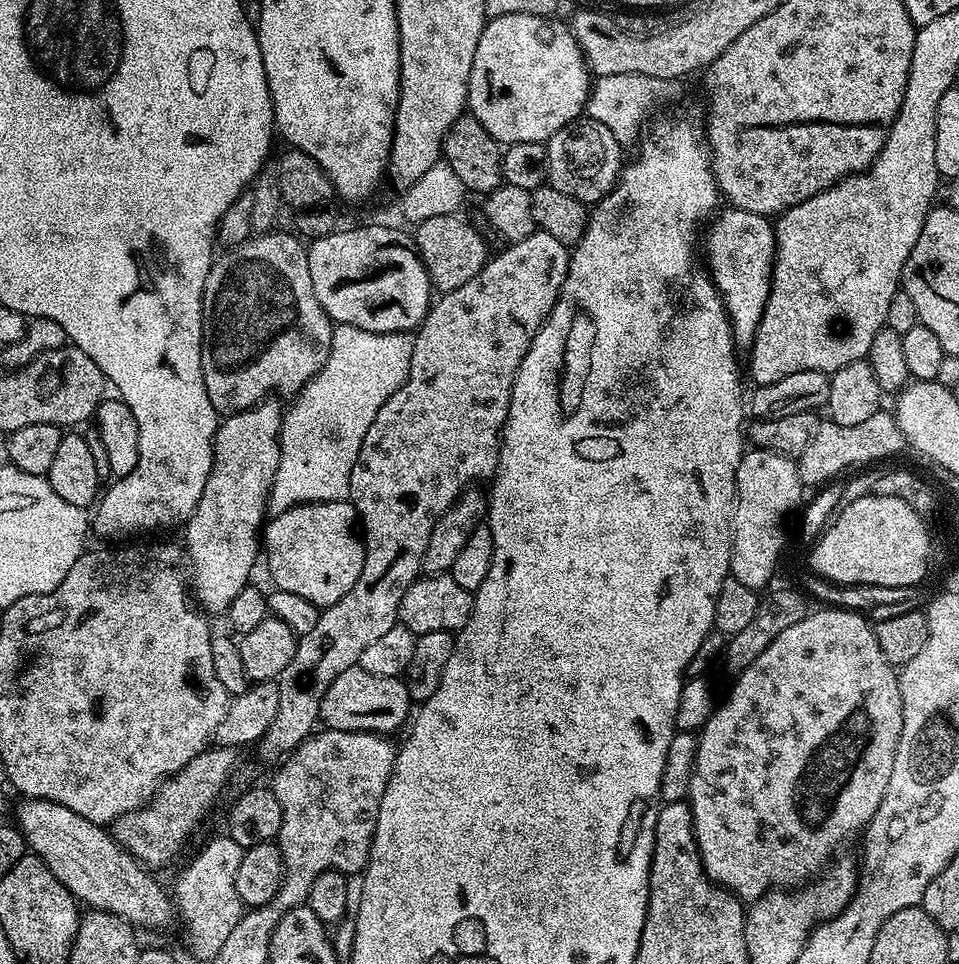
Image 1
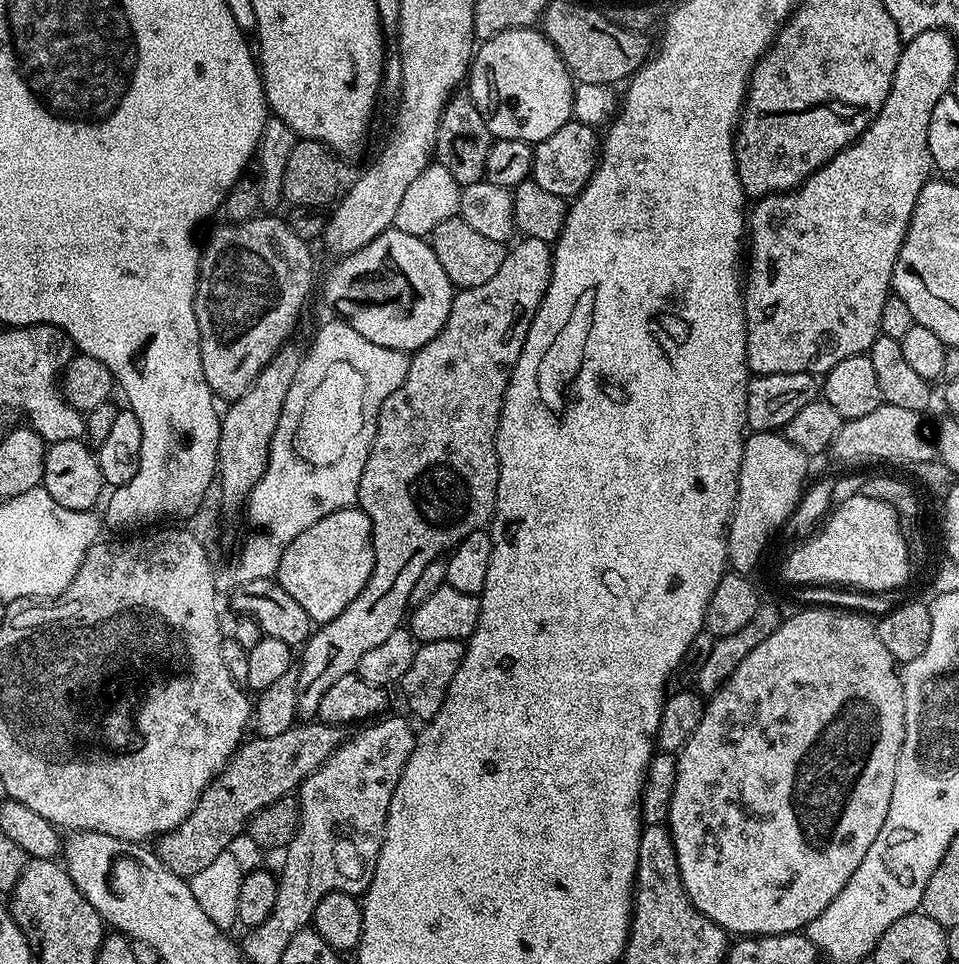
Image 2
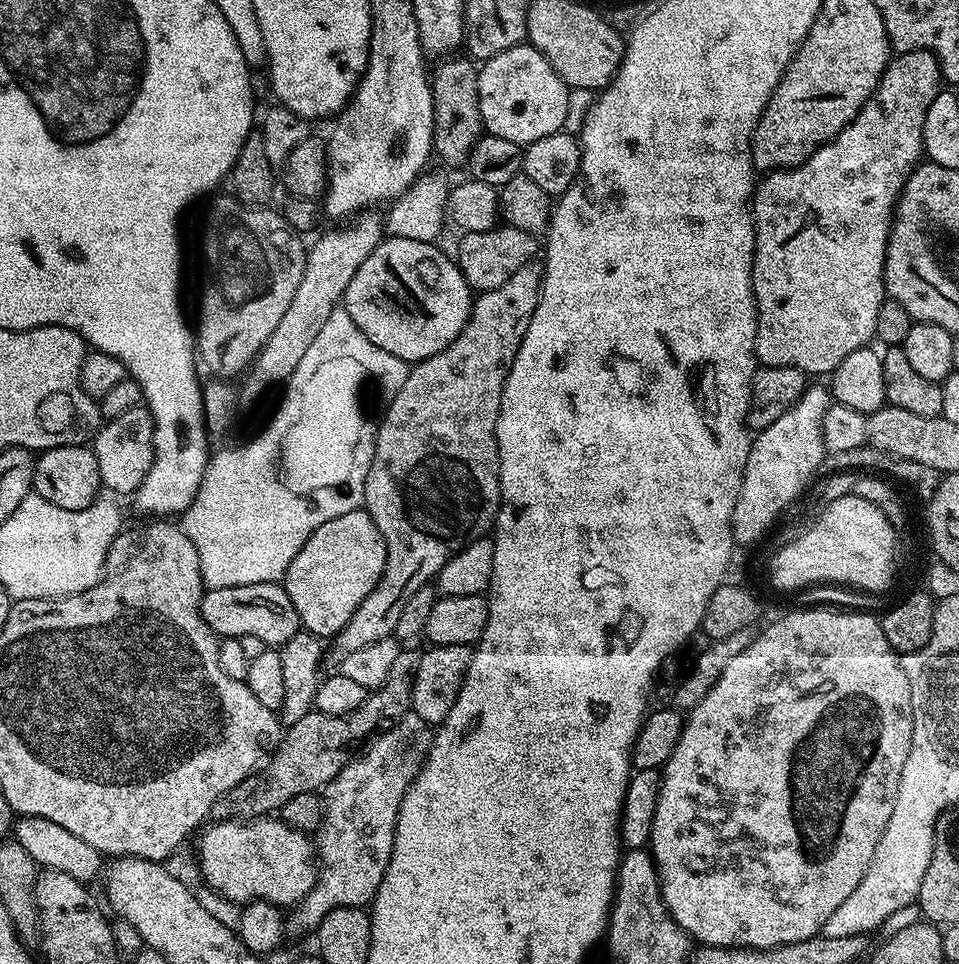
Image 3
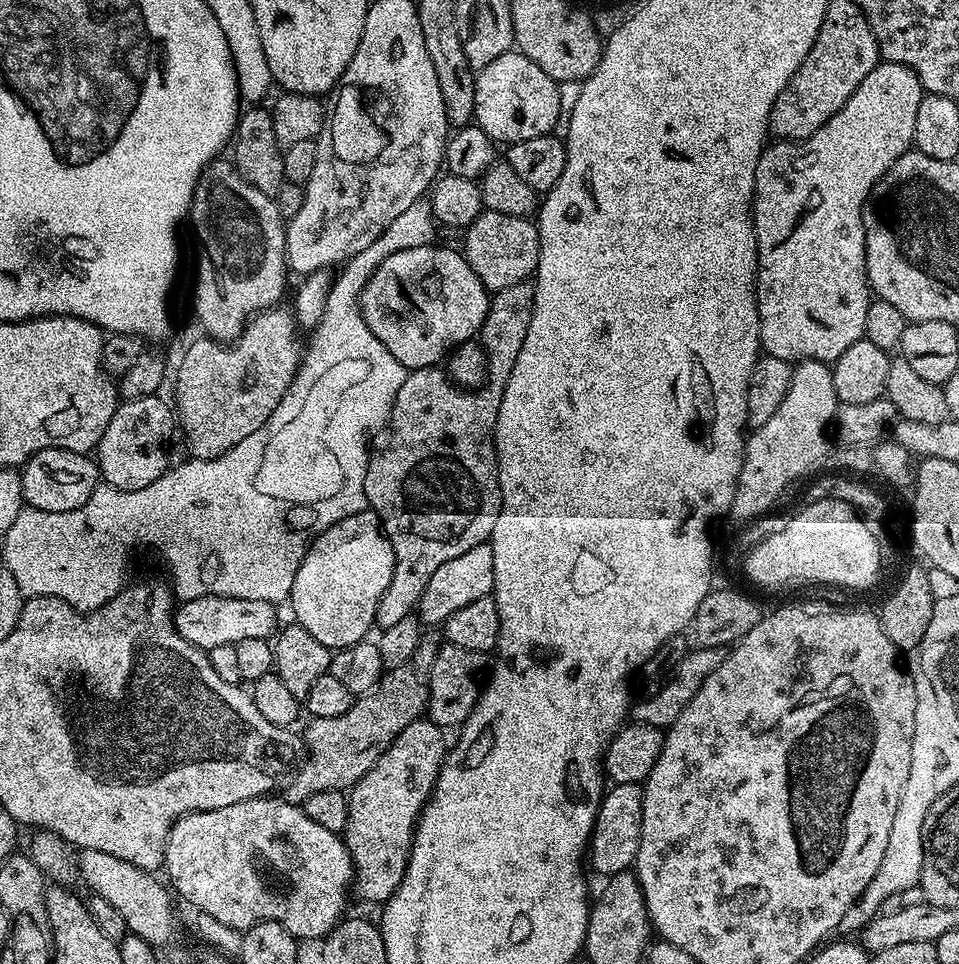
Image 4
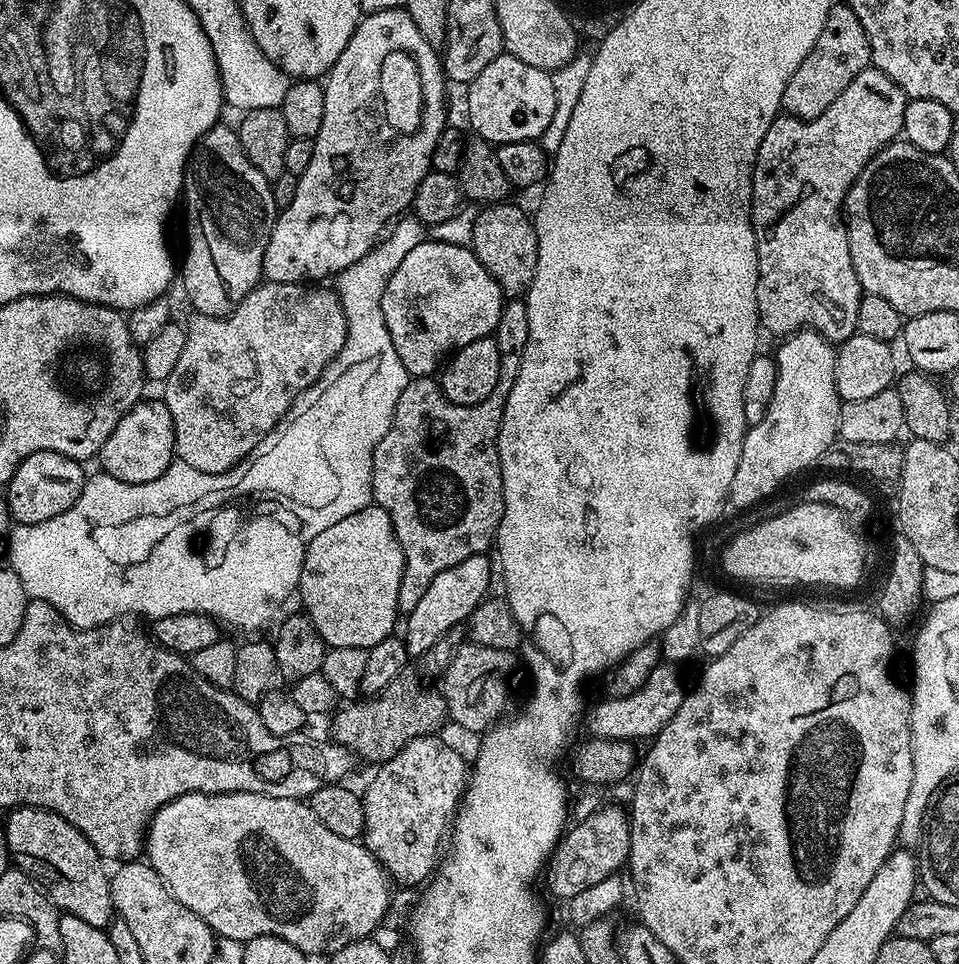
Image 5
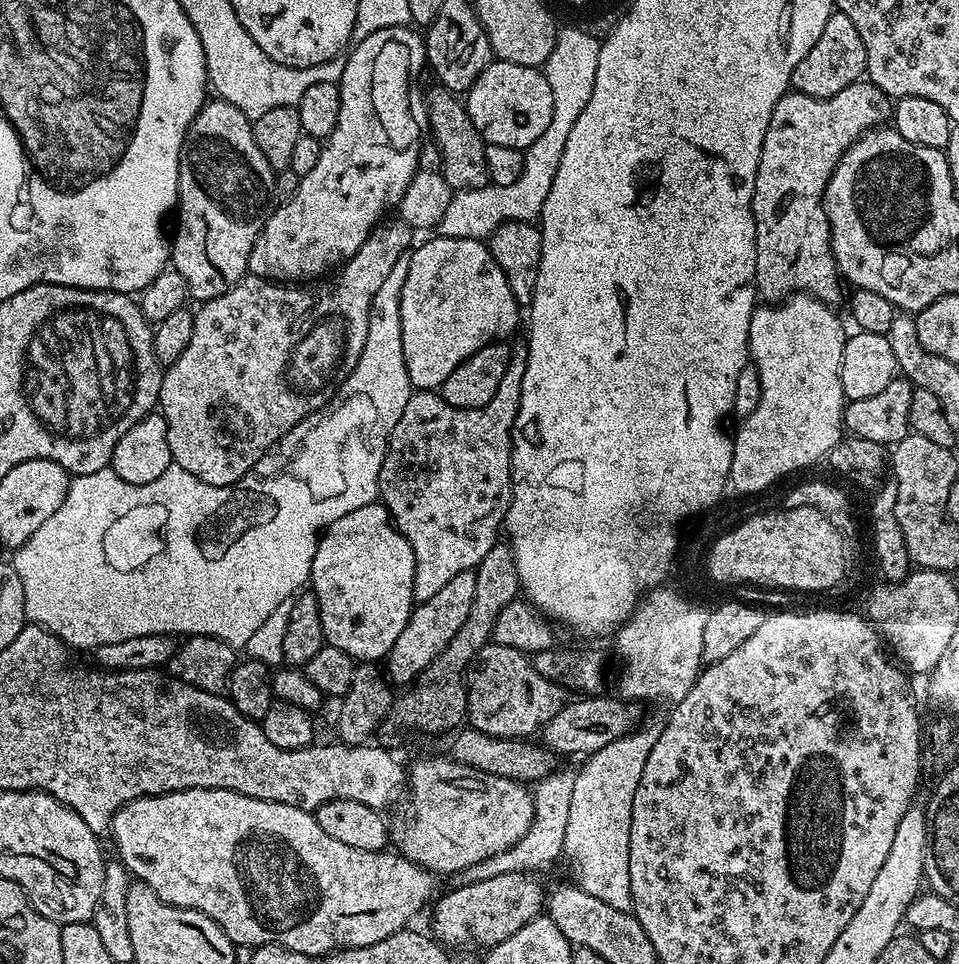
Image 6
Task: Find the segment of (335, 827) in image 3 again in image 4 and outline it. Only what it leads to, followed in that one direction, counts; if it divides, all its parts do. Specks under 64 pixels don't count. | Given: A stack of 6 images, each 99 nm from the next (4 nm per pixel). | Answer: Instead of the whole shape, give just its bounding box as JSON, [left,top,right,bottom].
[342,718,446,905]

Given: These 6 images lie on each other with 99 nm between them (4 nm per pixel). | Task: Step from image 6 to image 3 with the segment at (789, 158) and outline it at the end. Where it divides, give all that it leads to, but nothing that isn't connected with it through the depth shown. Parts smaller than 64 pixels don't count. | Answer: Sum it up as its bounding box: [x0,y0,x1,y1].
[750,50,942,374]

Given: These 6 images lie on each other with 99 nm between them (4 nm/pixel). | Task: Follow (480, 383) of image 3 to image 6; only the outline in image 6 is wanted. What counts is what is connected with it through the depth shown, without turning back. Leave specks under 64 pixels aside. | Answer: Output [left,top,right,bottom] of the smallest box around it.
[379,342,528,604]

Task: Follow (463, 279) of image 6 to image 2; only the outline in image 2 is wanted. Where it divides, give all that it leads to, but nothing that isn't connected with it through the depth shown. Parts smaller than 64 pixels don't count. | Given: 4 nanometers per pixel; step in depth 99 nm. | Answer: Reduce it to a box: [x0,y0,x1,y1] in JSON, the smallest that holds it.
[324,227,454,354]

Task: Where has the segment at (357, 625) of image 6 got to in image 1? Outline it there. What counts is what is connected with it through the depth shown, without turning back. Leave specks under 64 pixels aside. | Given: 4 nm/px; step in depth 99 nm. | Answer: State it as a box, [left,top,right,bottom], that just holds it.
[262,500,364,610]

